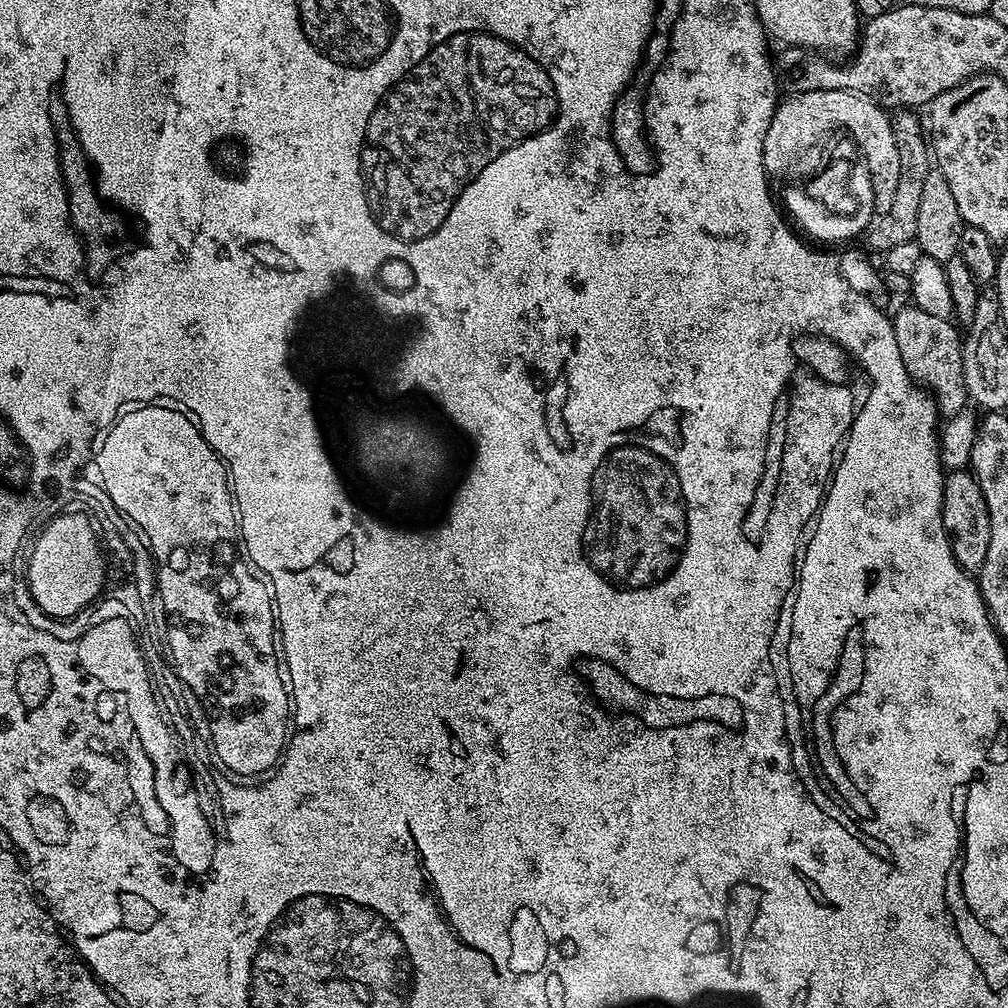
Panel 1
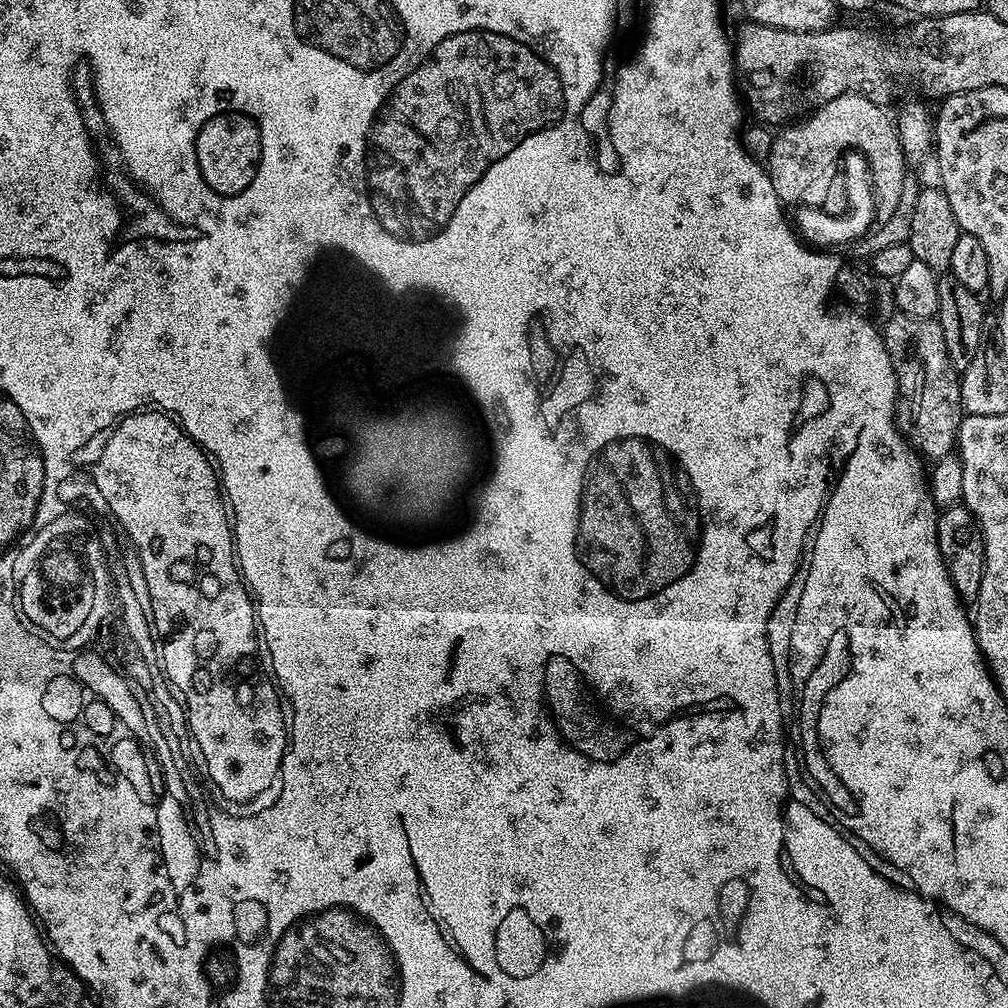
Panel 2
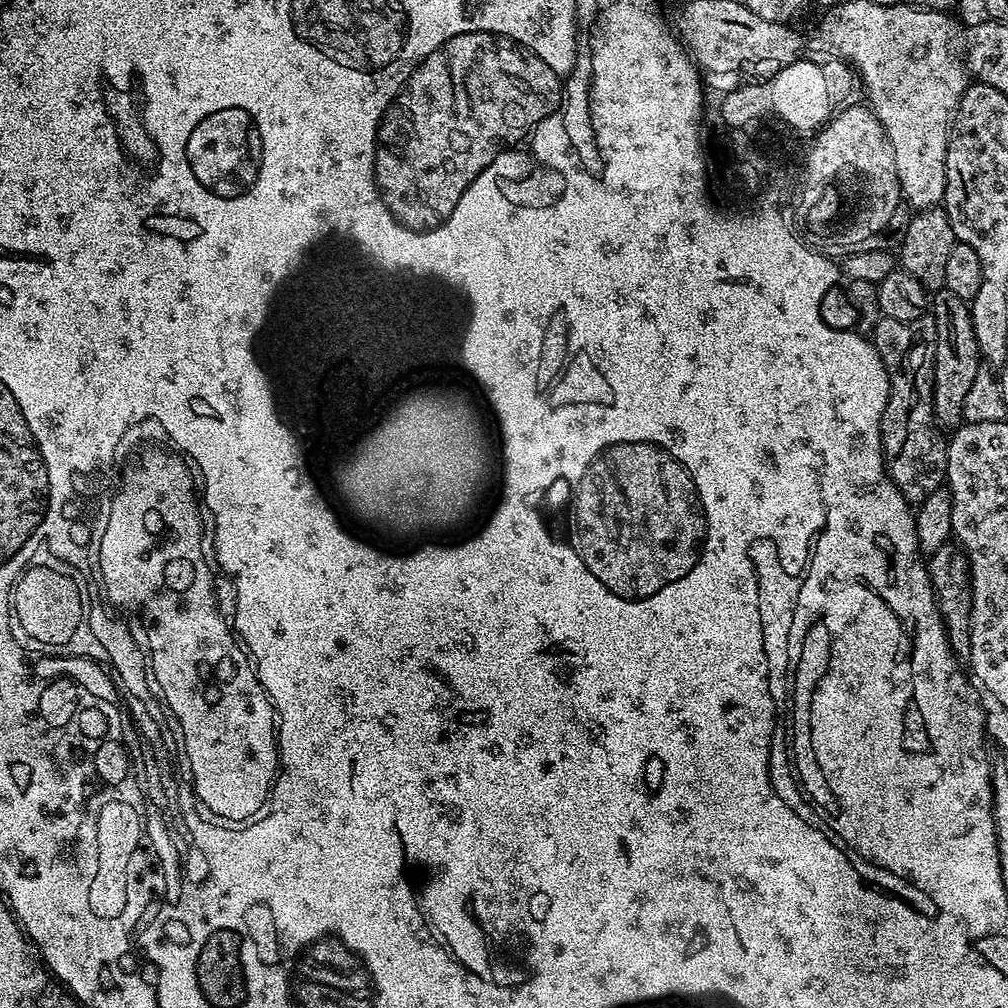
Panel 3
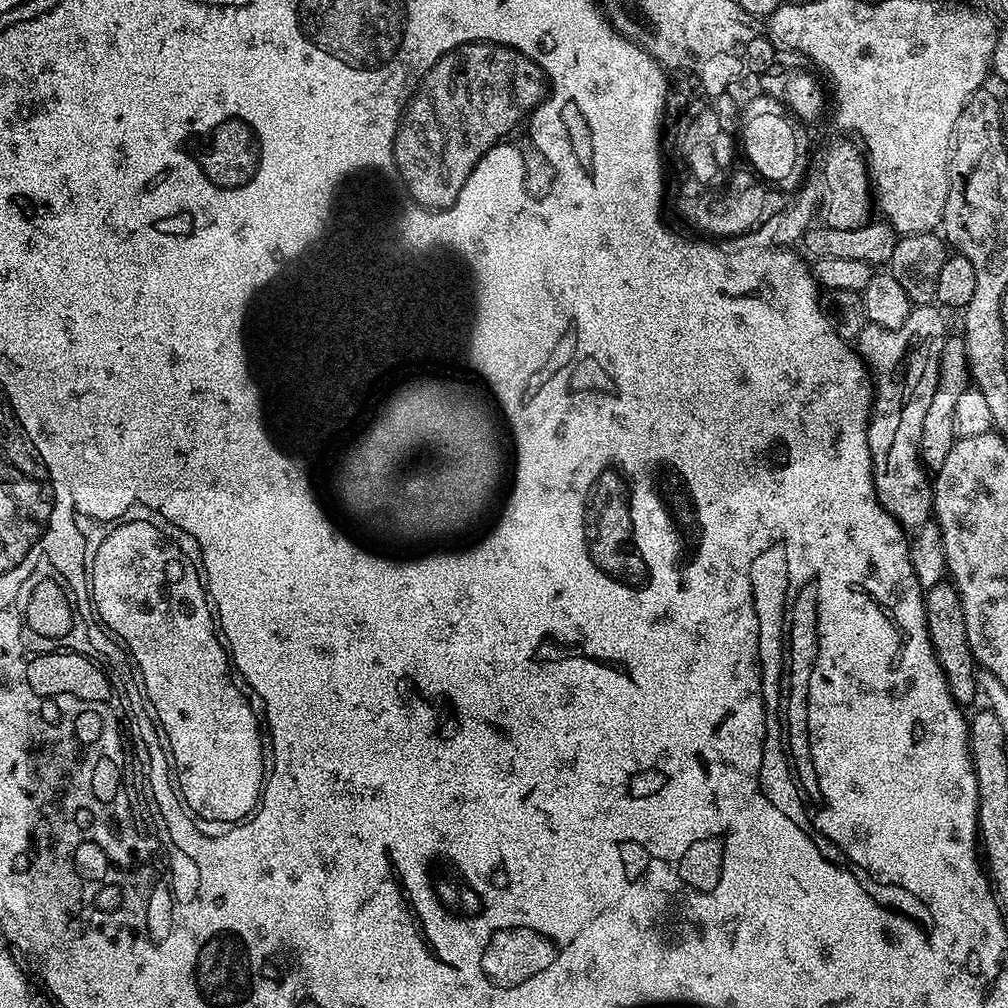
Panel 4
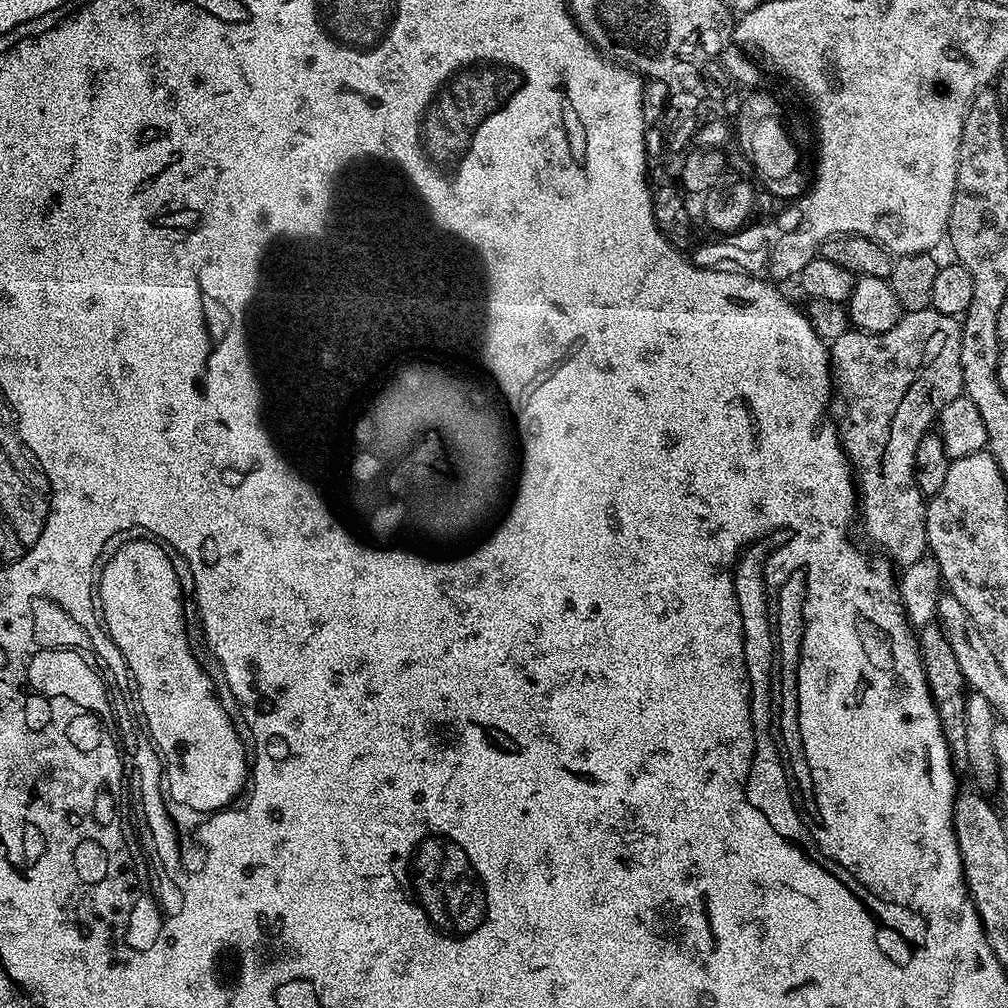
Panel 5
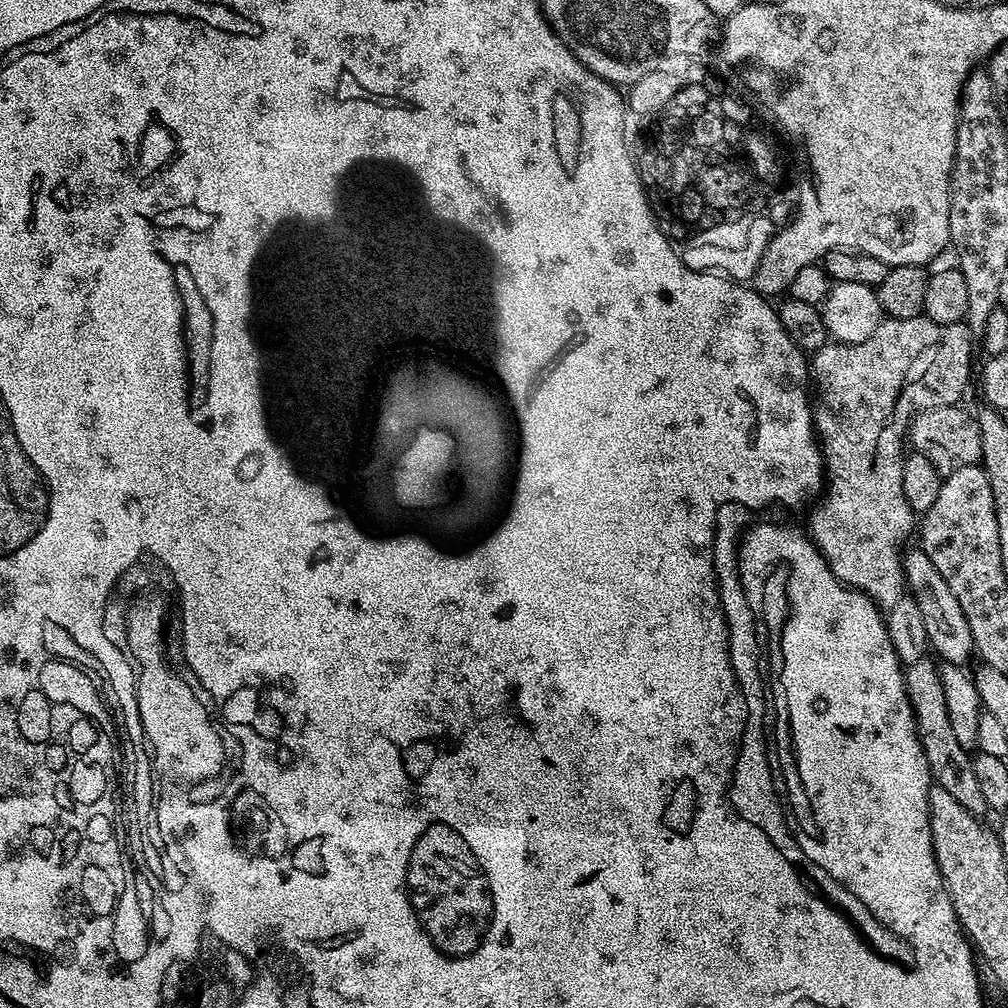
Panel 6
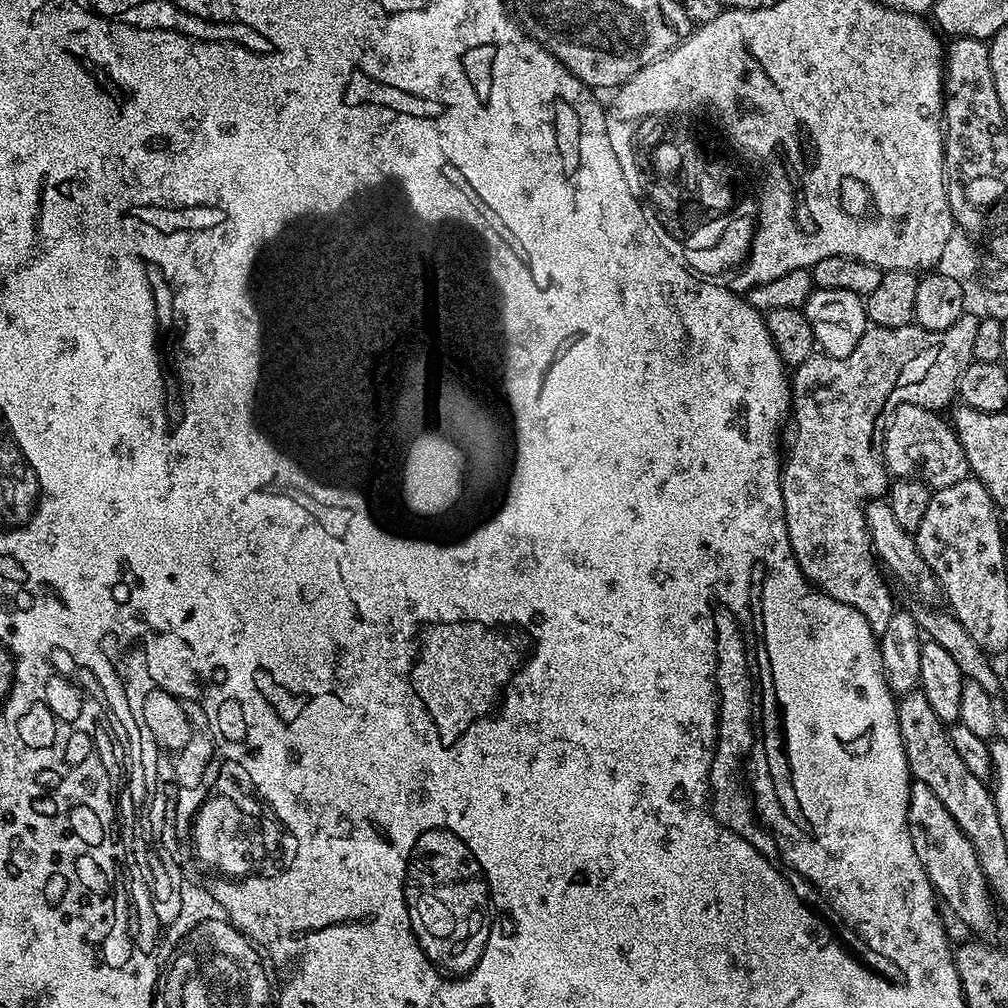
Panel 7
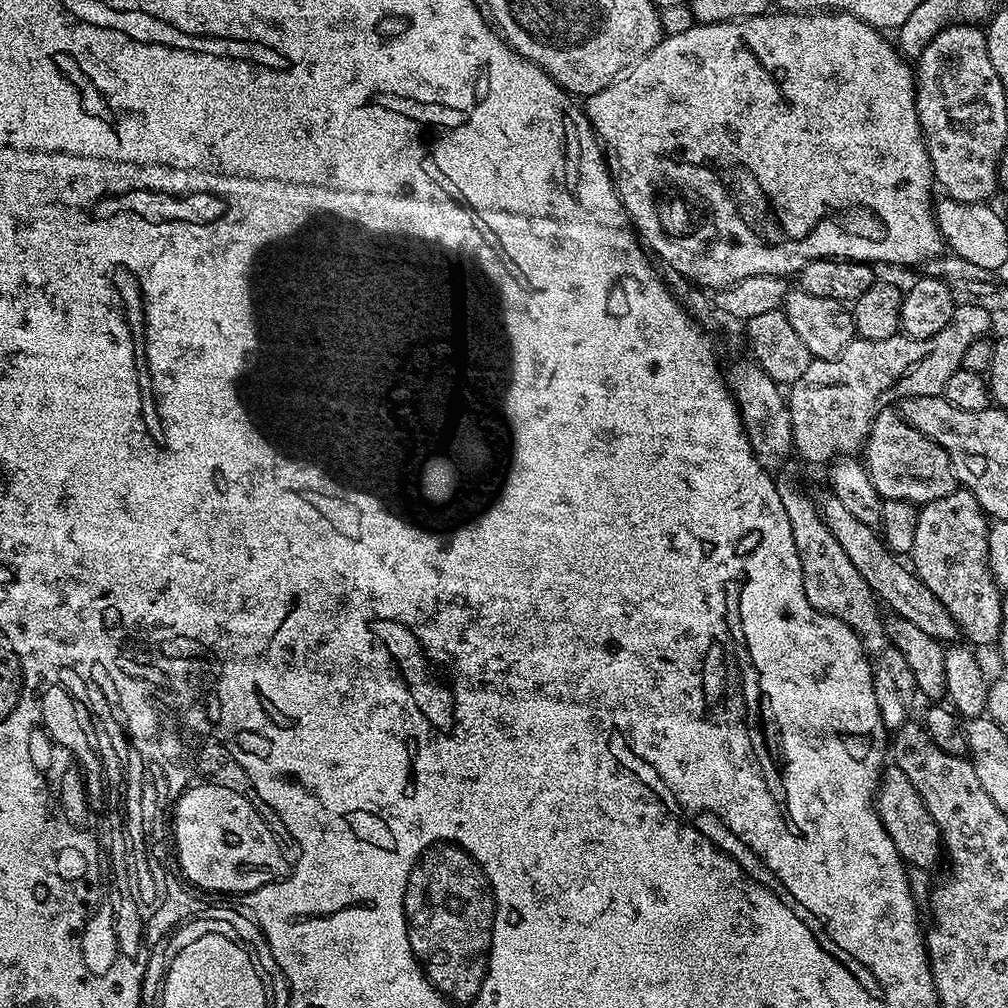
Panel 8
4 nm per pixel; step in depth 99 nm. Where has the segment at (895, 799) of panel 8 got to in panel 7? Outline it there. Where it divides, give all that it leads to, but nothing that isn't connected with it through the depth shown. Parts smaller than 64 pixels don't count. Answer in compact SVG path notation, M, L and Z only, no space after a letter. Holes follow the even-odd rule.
M917 780L911 781L912 789L908 799L908 829L914 848L926 874L930 878L936 895L948 903L948 908L968 928L976 932L988 932L998 921L998 905L988 886L988 879L978 862L978 854L958 826L950 818L950 810L938 802L938 794Z

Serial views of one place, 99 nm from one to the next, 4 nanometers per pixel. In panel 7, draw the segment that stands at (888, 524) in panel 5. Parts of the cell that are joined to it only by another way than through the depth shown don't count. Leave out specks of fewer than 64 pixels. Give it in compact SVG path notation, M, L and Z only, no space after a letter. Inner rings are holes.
M965 314L954 326L946 326L941 332L931 332L915 322L897 328L872 326L846 358L814 354L806 358L806 362L795 365L790 376L792 437L788 440L788 457L783 457L780 469L787 547L791 555L792 552L796 555L796 564L804 571L801 572L803 579L834 598L836 603L854 606L854 610L870 622L870 630L877 634L886 630L894 605L892 592L884 581L885 573L872 550L864 509L869 502L881 499L890 483L884 461L885 417L903 404L944 410L957 399L956 387L962 370L973 361L974 337L980 319L979 315Z

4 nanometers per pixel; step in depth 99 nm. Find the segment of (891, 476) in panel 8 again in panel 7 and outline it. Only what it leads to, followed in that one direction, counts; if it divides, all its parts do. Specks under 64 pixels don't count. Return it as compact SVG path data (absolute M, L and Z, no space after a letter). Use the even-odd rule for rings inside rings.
M903 404L887 417L884 430L884 461L893 477L911 474L933 490L954 486L954 482L969 479L970 473L962 442L956 437L951 423L940 416L943 415L939 411L930 408Z

